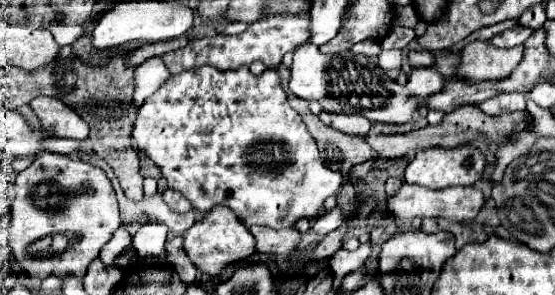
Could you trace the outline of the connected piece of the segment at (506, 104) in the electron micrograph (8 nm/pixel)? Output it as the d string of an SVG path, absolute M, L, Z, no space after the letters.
M501 93L481 101L477 107L487 115L499 115L509 111L525 111L525 103L527 103L527 97L523 93Z

